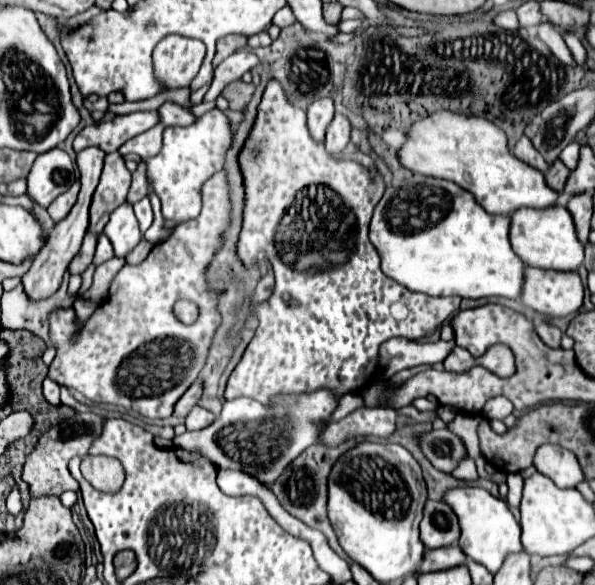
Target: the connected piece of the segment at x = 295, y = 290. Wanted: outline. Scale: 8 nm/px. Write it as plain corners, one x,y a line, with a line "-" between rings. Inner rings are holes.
269,79
265,85
253,129
245,139
237,161
245,189
237,257
241,263
245,263
245,267
251,267
257,261
257,249
263,249
275,271
275,289
271,297
257,307
259,327
237,367
229,375
223,393
227,401
251,397
273,409
273,399
277,395
301,395
317,389
327,389
333,395
357,393
371,377
371,365
377,367
381,343
393,337
413,341
427,337
459,309
459,297
431,297
425,293
413,293
381,271
379,251
371,247
369,241
369,221
375,205
385,193
383,177
375,175
373,179
371,171
361,163
343,159
341,155
329,155
325,145
311,137
305,111
291,105
285,89
275,79
-
395,301
409,309
407,319
397,321
391,315
391,303

